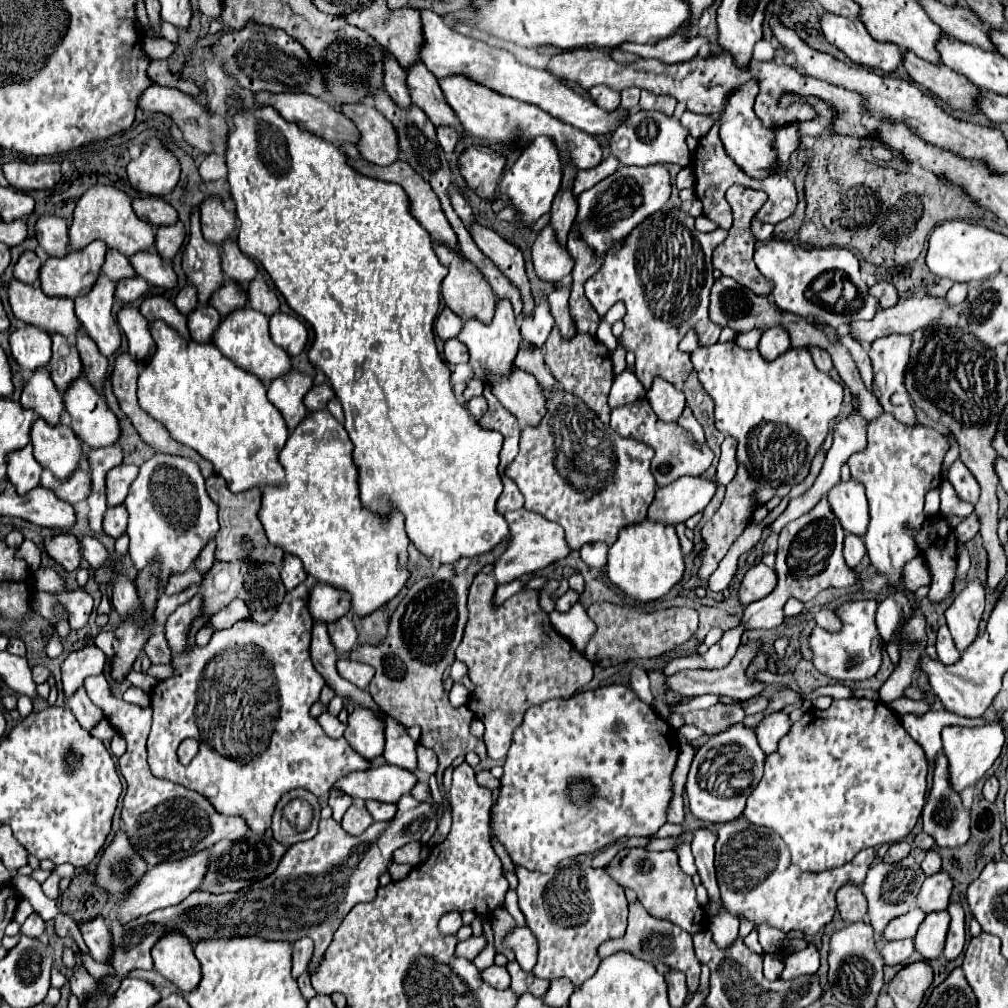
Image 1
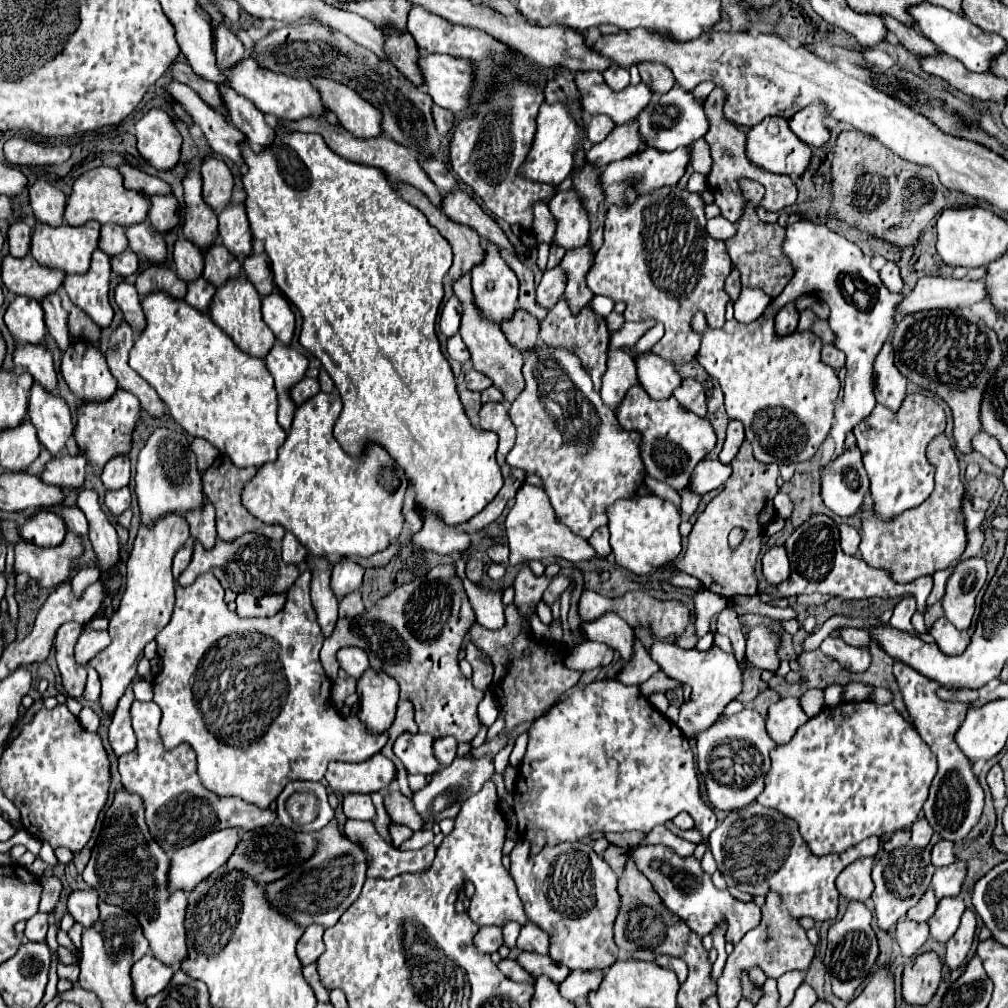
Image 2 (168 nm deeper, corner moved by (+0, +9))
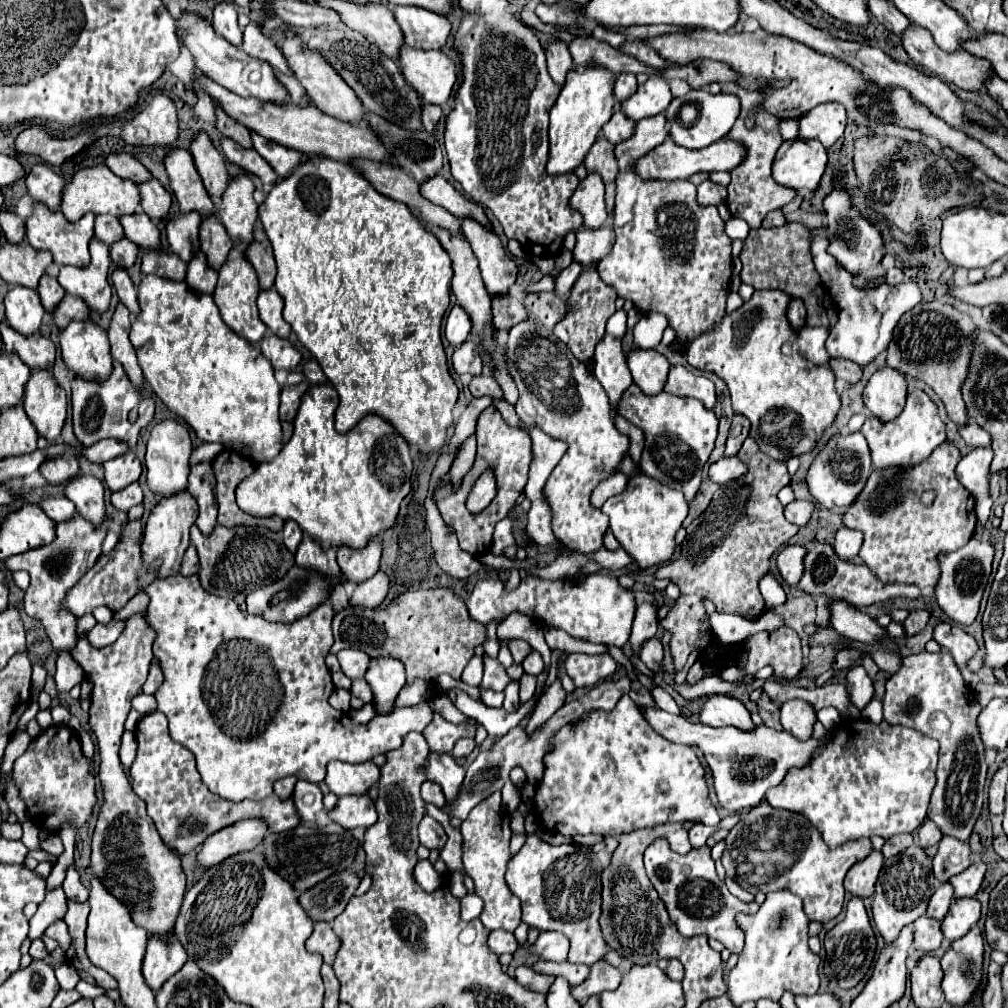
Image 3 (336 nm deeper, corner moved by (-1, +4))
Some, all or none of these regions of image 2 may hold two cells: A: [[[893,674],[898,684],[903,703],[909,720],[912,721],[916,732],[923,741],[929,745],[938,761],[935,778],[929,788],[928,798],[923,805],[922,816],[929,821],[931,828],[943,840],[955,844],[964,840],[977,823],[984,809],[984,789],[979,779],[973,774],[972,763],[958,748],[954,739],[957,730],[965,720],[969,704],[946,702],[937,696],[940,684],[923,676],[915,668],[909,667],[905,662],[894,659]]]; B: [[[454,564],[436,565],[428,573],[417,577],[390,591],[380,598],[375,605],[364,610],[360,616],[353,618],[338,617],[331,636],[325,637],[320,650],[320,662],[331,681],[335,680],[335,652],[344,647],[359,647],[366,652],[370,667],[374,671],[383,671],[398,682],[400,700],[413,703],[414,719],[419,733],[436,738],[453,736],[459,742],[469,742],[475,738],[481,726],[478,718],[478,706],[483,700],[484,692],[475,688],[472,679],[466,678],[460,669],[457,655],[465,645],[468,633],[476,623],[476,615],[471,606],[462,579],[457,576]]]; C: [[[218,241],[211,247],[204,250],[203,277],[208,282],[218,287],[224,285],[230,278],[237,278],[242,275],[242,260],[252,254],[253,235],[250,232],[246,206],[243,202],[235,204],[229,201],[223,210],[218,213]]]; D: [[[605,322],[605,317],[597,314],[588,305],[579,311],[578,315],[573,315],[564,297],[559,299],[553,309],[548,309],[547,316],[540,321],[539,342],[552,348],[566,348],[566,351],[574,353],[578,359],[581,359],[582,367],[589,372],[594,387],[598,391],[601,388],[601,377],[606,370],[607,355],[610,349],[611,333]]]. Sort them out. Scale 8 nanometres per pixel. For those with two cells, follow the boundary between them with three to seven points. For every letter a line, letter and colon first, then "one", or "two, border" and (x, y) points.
A: one
B: one
C: two, border (218, 240), (230, 251), (241, 261)
D: one

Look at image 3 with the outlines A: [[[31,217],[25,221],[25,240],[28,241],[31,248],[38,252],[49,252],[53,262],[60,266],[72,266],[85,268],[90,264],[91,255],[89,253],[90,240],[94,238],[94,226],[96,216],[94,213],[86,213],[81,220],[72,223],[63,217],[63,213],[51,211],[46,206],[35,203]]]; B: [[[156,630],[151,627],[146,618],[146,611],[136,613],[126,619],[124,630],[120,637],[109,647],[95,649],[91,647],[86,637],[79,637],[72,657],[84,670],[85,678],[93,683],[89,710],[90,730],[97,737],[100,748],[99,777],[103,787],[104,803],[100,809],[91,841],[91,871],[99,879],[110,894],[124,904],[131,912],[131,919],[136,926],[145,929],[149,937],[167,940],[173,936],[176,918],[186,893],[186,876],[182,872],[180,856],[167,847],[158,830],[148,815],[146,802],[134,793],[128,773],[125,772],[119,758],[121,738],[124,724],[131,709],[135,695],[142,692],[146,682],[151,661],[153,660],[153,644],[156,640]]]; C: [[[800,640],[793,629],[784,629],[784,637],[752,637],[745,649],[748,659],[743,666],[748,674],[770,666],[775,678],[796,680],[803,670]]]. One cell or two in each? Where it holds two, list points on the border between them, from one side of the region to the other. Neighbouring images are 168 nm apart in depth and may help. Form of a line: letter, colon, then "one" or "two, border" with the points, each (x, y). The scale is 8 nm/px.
A: one
B: one
C: one

